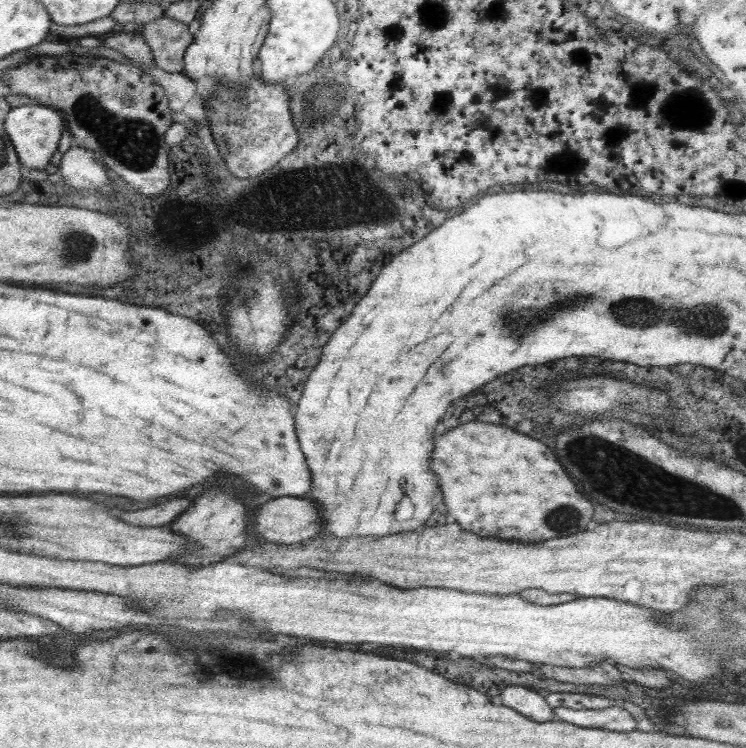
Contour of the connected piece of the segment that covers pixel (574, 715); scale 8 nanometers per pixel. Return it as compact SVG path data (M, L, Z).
M622 703L602 709L582 709L556 707L554 721L569 722L582 728L600 728L614 732L630 732L636 728L636 720Z

